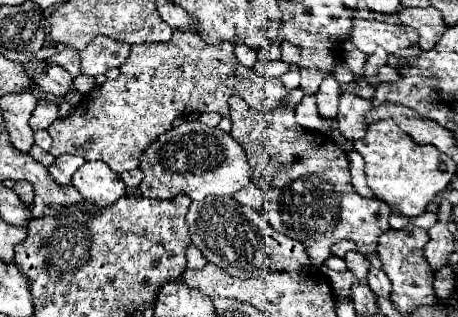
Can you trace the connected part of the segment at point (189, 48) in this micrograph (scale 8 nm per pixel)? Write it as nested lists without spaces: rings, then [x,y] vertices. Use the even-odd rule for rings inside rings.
[[[175,30],[169,42],[153,42],[153,44],[133,44],[131,54],[121,64],[121,74],[117,80],[107,80],[101,86],[95,86],[79,106],[65,118],[55,120],[47,132],[53,138],[51,150],[55,156],[61,154],[79,154],[85,160],[103,160],[117,174],[135,170],[141,164],[141,154],[165,132],[171,130],[171,124],[179,116],[201,114],[201,112],[217,112],[221,116],[229,116],[229,96],[241,96],[251,108],[265,112],[277,108],[285,98],[287,90],[281,80],[265,78],[255,68],[245,68],[237,62],[233,54],[231,42],[207,44],[197,32]]]

